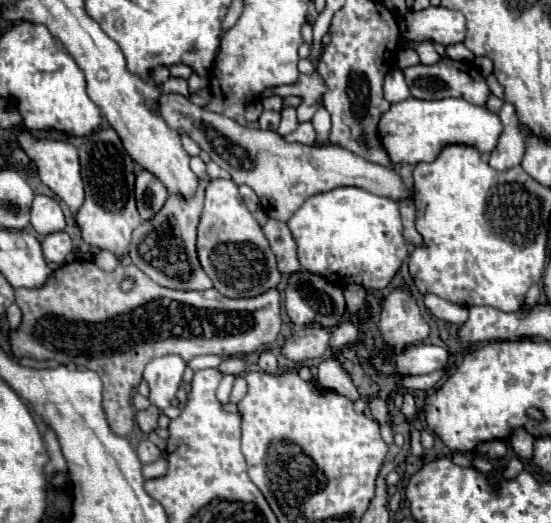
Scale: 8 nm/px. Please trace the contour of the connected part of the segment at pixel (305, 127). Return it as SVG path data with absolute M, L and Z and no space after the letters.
M302 123L298 125L298 129L294 133L290 133L286 137L288 141L298 141L298 143L304 143L304 145L312 145L316 141L316 131L312 127L312 123Z

